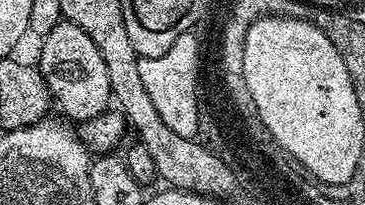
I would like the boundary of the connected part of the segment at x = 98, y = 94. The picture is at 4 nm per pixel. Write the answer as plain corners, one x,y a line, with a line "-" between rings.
68,22
59,23
55,26
55,30
46,34
40,44
39,69
42,78
46,80
46,86
56,107
61,107
70,116
68,117
70,121
82,122
95,118
110,107
111,93
103,54
95,50
95,42
87,38
83,29

